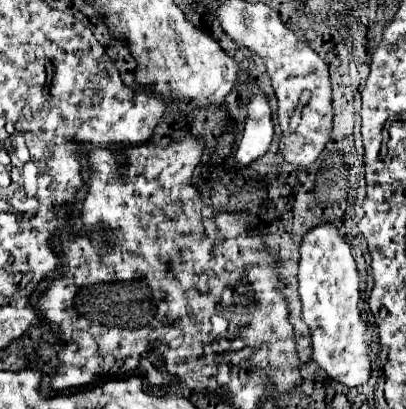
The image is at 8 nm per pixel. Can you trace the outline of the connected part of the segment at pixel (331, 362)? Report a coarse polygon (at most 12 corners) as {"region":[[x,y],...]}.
{"region":[[330,222],[300,247],[314,360],[344,386],[370,378],[358,270]]}

